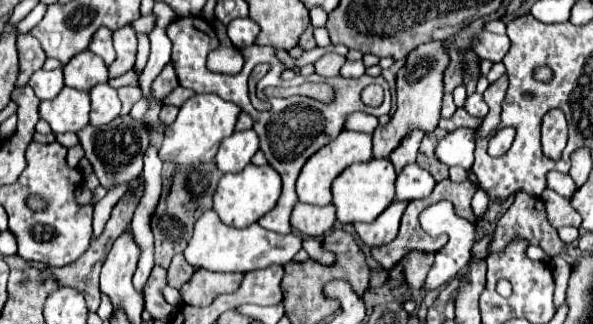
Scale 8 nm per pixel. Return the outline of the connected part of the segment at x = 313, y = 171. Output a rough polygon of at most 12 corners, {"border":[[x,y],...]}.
{"border":[[340,133],[304,165],[302,203],[330,205],[332,181],[372,159],[372,135]]}

